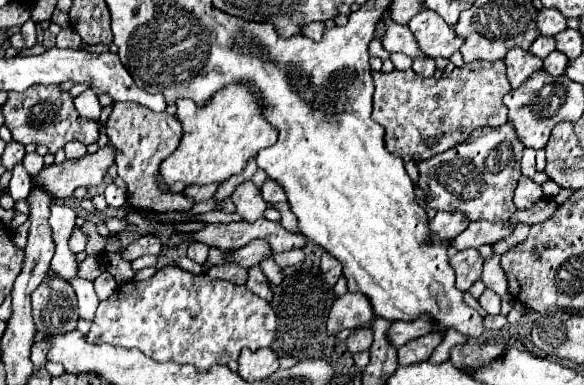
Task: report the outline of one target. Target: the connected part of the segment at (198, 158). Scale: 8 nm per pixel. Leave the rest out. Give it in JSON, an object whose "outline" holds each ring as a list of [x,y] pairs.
{"outline":[[[245,86],[223,88],[203,108],[199,108],[193,100],[177,100],[177,118],[183,126],[183,138],[177,150],[161,162],[159,174],[165,184],[219,184],[233,174],[243,172],[249,158],[277,142],[277,130],[263,118],[259,108],[257,98]]]}

